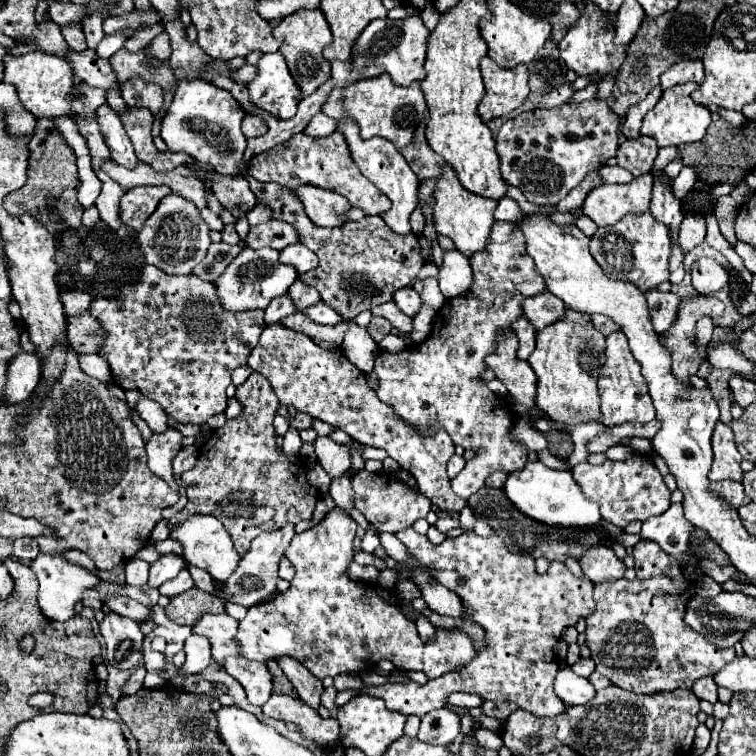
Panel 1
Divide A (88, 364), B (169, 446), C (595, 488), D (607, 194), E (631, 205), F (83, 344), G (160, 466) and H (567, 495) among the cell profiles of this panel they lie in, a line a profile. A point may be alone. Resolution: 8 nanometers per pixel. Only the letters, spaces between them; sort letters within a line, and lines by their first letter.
A
B G
C
D E
F
H

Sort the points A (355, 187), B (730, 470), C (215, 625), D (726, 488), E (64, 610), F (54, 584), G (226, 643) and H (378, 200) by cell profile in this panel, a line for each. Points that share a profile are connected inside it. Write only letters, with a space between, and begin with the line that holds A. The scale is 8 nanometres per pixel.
A H
B
C G
D
E F

